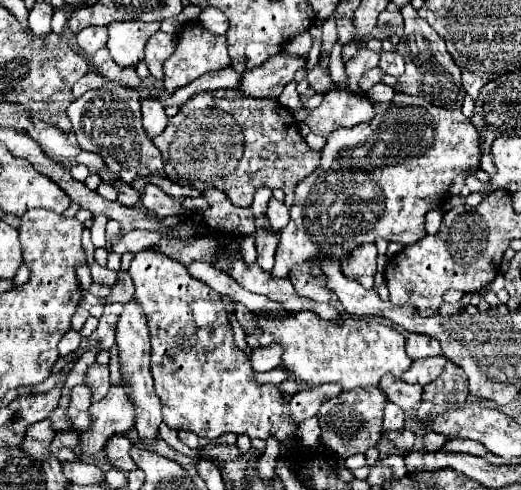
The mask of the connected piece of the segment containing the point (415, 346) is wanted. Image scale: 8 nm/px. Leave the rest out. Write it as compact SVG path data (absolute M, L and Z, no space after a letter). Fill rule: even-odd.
M413 332L413 334L407 336L407 354L413 360L427 358L427 356L437 356L437 354L441 354L441 346L439 346L439 340Z

